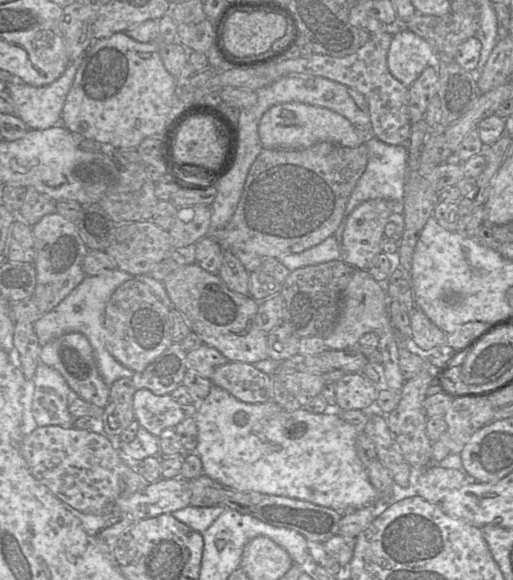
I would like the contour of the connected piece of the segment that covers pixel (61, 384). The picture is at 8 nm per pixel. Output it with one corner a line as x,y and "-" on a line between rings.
39,363
32,381
34,393
31,411
36,424
39,427
74,426
74,418
68,407
78,395
69,387
63,376
57,370

